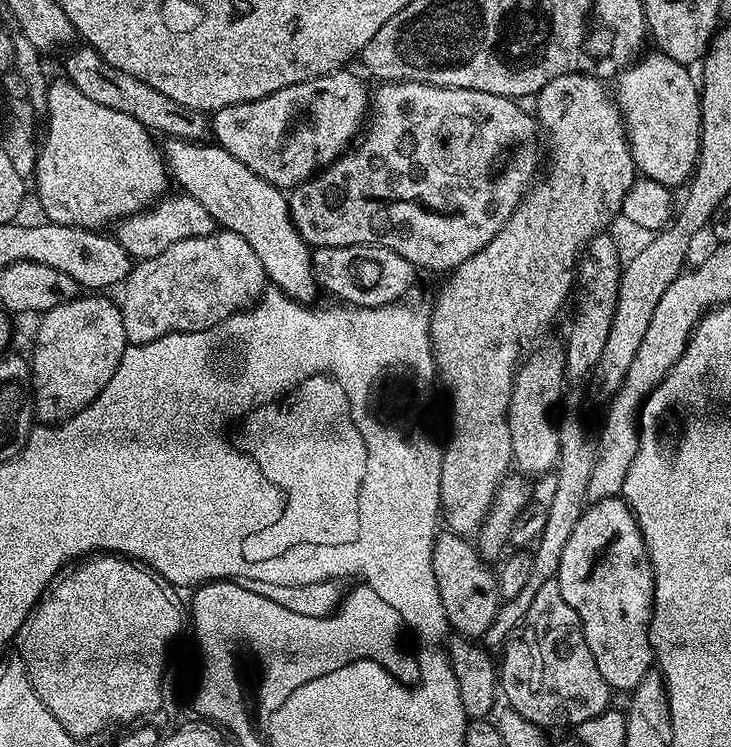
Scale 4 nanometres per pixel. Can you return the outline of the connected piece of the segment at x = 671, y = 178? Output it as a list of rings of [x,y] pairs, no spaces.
[[[652,50],[652,53],[641,55],[635,62],[628,64],[626,68],[614,80],[614,99],[620,107],[620,114],[624,118],[624,125],[628,133],[628,145],[632,151],[632,157],[636,163],[636,171],[641,177],[653,180],[654,182],[662,182],[669,186],[677,186],[689,179],[693,175],[694,169],[700,159],[700,90],[697,81],[692,81],[692,76],[687,67],[678,62],[674,62],[674,58],[670,58],[665,52]]]

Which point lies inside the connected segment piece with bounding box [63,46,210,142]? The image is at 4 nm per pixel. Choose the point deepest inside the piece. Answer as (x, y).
(102, 83)

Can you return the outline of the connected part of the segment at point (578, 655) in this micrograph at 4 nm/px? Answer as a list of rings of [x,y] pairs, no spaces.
[[[556,579],[545,582],[539,587],[534,602],[530,602],[530,610],[526,610],[526,618],[522,618],[520,625],[512,631],[512,635],[504,643],[502,655],[498,660],[498,688],[503,699],[504,696],[508,699],[506,704],[509,709],[516,711],[522,718],[526,718],[527,722],[532,722],[534,726],[543,730],[571,729],[602,714],[609,707],[610,689],[606,678],[602,678],[602,673],[598,671],[598,662],[594,654],[590,654],[590,646],[586,646],[582,622],[574,606],[570,606],[570,602],[562,598],[560,583]]]

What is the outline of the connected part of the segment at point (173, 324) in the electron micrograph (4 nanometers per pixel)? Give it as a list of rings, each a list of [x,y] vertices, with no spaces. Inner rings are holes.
[[[217,230],[198,238],[186,238],[182,242],[174,242],[162,250],[162,254],[154,254],[154,258],[141,260],[133,267],[122,285],[124,300],[119,301],[122,326],[126,326],[129,344],[154,342],[154,338],[175,332],[206,330],[218,326],[218,322],[230,318],[236,312],[251,308],[260,299],[265,287],[262,262],[258,262],[258,254],[254,254],[250,242],[246,242],[242,234]]]

